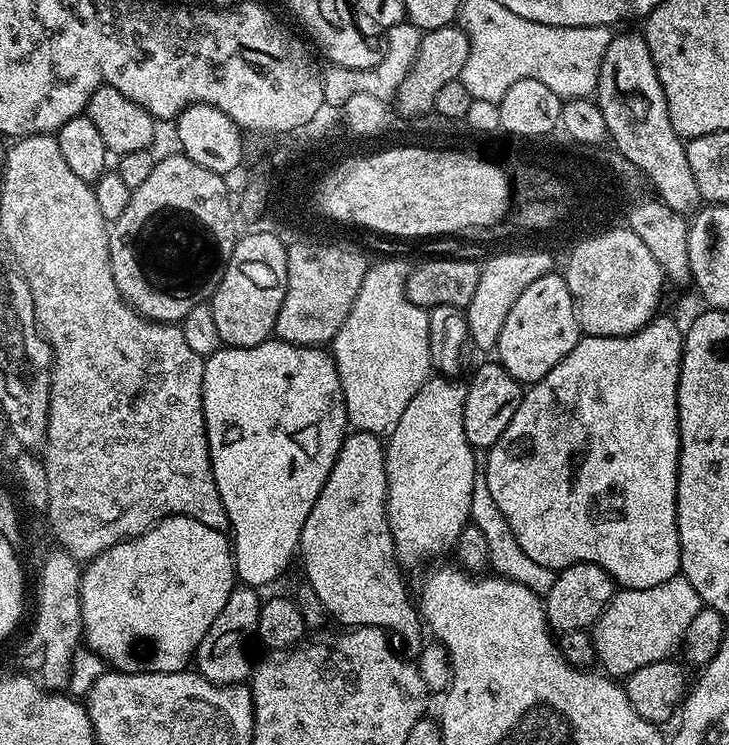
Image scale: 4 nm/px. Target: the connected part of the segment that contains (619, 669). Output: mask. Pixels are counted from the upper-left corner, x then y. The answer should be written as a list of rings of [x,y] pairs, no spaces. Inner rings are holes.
[[[680,574],[662,582],[662,586],[617,591],[591,629],[599,667],[609,677],[624,678],[650,662],[669,659],[675,653],[672,651],[681,647],[686,630],[701,606],[698,590]]]

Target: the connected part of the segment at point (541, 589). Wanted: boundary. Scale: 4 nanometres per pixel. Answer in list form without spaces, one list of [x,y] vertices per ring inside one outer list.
[[[475,449],[474,454],[475,482],[474,495],[471,498],[470,520],[485,535],[486,546],[489,547],[488,563],[491,571],[495,575],[503,577],[505,581],[526,586],[528,591],[537,596],[547,595],[550,587],[556,581],[556,572],[548,567],[538,565],[538,562],[534,562],[532,558],[527,557],[526,552],[519,546],[513,530],[510,529],[510,524],[503,517],[502,510],[499,510],[497,502],[491,497],[490,488],[486,483],[487,451],[485,449]]]

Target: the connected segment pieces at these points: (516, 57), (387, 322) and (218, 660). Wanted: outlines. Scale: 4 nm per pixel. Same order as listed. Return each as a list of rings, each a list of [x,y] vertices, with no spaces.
[[[526,18],[516,24],[500,24],[500,36],[488,36],[476,44],[476,52],[466,58],[468,84],[474,100],[499,101],[514,82],[534,78],[546,82],[554,94],[564,100],[583,100],[596,90],[602,58],[610,46],[614,32],[602,26],[546,26]]]
[[[400,260],[373,263],[362,278],[362,290],[358,290],[358,298],[354,298],[354,306],[346,322],[342,322],[342,330],[338,330],[330,345],[330,355],[336,362],[349,425],[355,431],[369,432],[381,438],[387,437],[394,426],[398,426],[406,406],[410,406],[410,398],[418,394],[420,387],[434,372],[431,340],[428,337],[428,312],[410,302],[404,293],[404,281],[408,279],[409,271],[409,265],[404,265]]]
[[[237,586],[233,588],[226,606],[218,610],[214,626],[206,630],[206,638],[198,646],[194,657],[195,671],[215,684],[244,684],[252,675],[253,661],[248,661],[248,647],[256,640],[258,614],[262,603],[261,593],[255,588]]]

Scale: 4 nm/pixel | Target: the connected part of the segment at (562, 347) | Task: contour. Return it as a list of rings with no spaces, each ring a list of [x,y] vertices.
[[[553,270],[538,278],[538,282],[530,282],[522,294],[518,294],[518,302],[510,306],[510,314],[506,314],[506,322],[502,322],[502,334],[498,334],[498,342],[494,349],[498,354],[498,362],[522,386],[537,384],[581,338],[580,324],[576,321],[576,307],[559,271]]]

